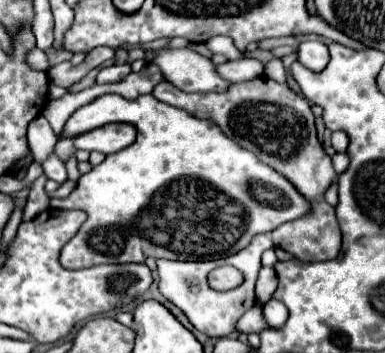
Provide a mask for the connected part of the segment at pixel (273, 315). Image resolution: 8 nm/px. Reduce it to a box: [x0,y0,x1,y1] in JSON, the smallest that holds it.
[264,299,288,327]

